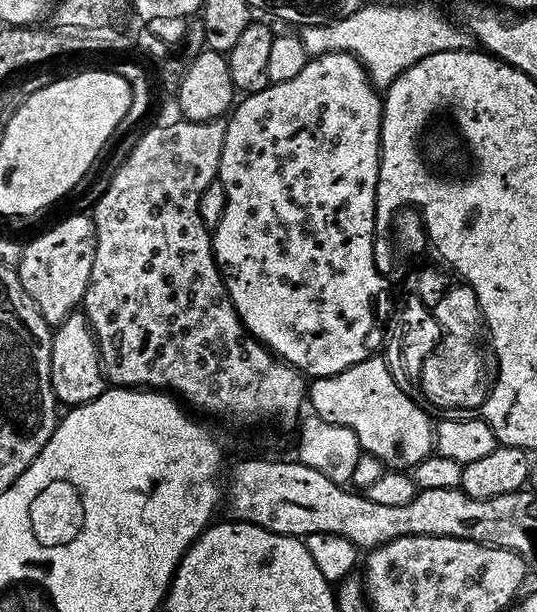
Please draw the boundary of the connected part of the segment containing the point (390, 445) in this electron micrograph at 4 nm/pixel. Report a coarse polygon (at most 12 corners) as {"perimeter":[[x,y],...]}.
{"perimeter":[[381,357],[313,379],[312,414],[362,452],[413,469],[434,450],[430,412]]}

